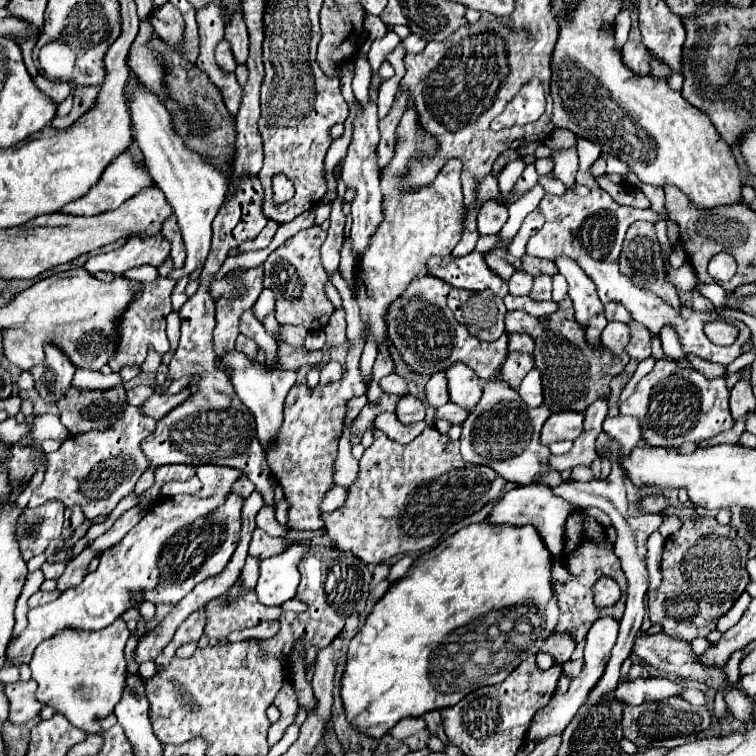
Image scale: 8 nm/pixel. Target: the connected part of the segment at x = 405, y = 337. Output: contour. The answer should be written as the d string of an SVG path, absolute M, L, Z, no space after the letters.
M420 277L414 279L408 289L390 303L386 313L386 333L392 347L400 353L402 361L408 365L408 369L416 375L434 375L440 371L446 371L452 363L460 361L474 369L474 373L486 381L496 367L500 367L508 355L506 343L508 335L502 335L498 341L482 341L476 335L472 335L462 323L454 319L454 313L446 305L448 283L440 283L440 279L428 279Z

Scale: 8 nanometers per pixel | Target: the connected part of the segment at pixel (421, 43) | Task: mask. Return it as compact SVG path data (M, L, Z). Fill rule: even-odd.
M410 35L408 39L402 41L402 45L406 47L408 53L422 53L424 47L426 47L426 41L420 35Z

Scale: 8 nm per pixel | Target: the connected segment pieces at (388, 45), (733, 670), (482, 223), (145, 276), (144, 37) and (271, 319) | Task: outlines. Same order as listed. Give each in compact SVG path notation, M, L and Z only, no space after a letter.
M388 31L386 37L376 39L376 41L372 43L372 49L370 49L370 53L368 53L368 63L370 63L372 71L378 71L378 67L380 67L382 61L384 61L384 57L386 57L390 51L394 51L394 47L396 47L398 43L400 43L400 37L398 37L394 31Z
M738 651L734 655L732 661L728 661L728 667L724 667L724 673L726 673L726 679L728 679L728 687L736 685L740 681L740 671L738 671L738 665L740 665L740 659L742 659L744 651Z
M484 203L478 215L478 233L482 235L496 235L502 225L508 221L508 209L504 209L504 205L498 203Z
M144 265L144 267L136 267L136 269L126 271L124 277L132 279L132 281L150 281L150 279L158 277L158 271L152 265Z
M148 19L140 21L140 33L136 41L132 43L132 51L128 55L130 67L136 71L136 75L148 83L152 91L160 91L160 79L164 77L164 71L160 71L160 63L156 63L156 51L148 47L148 41L152 37L154 29Z
M272 311L264 320L263 326L266 329L267 333L272 335L278 343L282 343L283 341L278 337L278 331L280 329L280 325L278 324L275 318L275 312Z

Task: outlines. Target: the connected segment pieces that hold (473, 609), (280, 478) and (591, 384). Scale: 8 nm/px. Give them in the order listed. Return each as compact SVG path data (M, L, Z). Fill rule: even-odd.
M518 485L496 501L488 523L468 525L436 549L420 555L408 573L388 587L364 627L350 641L340 695L352 729L372 739L382 739L400 719L422 717L428 711L452 707L470 691L504 681L526 655L536 655L558 619L550 561L552 557L560 557L564 519L572 511L576 507L556 499L548 485Z
M336 271L332 277L332 285L338 289L342 297L342 305L346 309L346 341L348 341L348 367L340 381L316 385L310 389L306 383L296 383L284 403L284 423L280 429L280 435L276 439L276 447L266 452L266 460L272 475L284 489L284 496L290 501L290 513L288 513L288 527L298 531L316 531L324 527L320 503L324 495L334 487L334 461L338 455L338 439L344 427L346 417L346 403L354 397L360 397L366 393L366 383L362 377L362 371L358 367L364 339L362 339L362 327L360 321L360 307L354 299L354 293L346 285L346 281Z
M566 297L558 311L552 313L546 323L524 313L524 311L508 311L506 313L506 331L508 333L526 333L534 339L534 361L536 369L542 373L542 389L544 389L544 405L552 411L580 411L584 413L588 405L596 399L610 397L610 381L616 375L622 375L628 365L628 355L616 359L606 347L594 349L586 343L584 325L574 319L574 307L570 297Z

